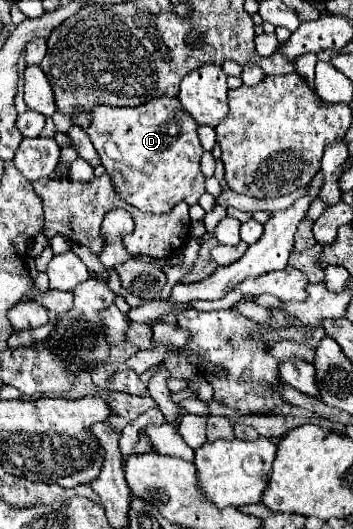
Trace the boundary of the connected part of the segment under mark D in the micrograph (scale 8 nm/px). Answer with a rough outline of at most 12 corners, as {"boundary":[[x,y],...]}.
{"boundary":[[178,97],[96,105],[84,129],[140,211],[198,203],[204,153]]}

